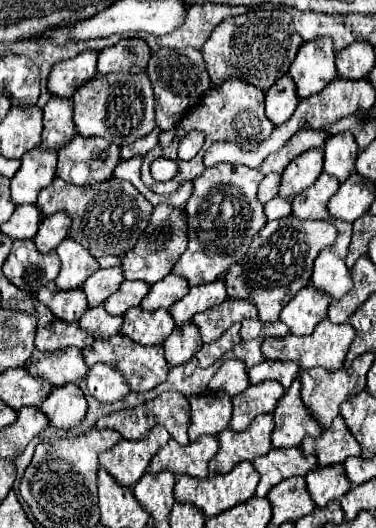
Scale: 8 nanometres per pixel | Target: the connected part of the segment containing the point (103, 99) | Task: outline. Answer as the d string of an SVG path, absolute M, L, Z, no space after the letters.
M112 73L112 75L96 75L92 81L82 85L74 97L74 125L76 133L82 137L106 137L108 131L114 133L116 145L130 145L138 137L148 135L156 129L154 119L154 93L146 73L130 75L130 73Z

